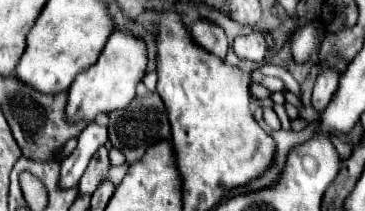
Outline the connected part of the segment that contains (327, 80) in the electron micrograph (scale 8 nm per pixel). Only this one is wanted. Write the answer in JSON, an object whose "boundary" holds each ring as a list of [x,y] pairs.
{"boundary":[[[324,71],[324,73],[318,75],[316,85],[314,85],[314,93],[312,93],[314,111],[318,111],[318,113],[324,111],[324,107],[328,105],[332,95],[336,93],[336,87],[338,87],[338,73]]]}

